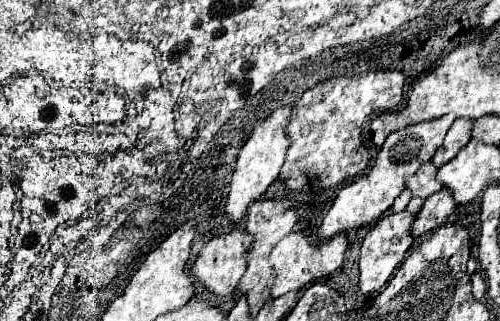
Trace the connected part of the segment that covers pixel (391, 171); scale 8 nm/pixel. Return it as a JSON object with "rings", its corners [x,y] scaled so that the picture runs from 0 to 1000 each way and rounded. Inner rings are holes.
{"rings":[[[886,361],[874,374],[830,386],[810,405],[794,405],[794,411],[778,417],[766,461],[758,467],[750,517],[738,530],[738,542],[726,542],[722,555],[714,555],[710,567],[702,567],[678,592],[662,654],[650,667],[650,679],[634,717],[638,748],[658,748],[678,723],[714,717],[714,710],[742,704],[746,692],[754,692],[762,679],[762,667],[770,667],[782,648],[786,623],[806,598],[810,555],[826,548],[842,511],[862,498],[862,486],[886,442],[886,424],[894,417],[906,374],[910,374],[910,361]]]}

